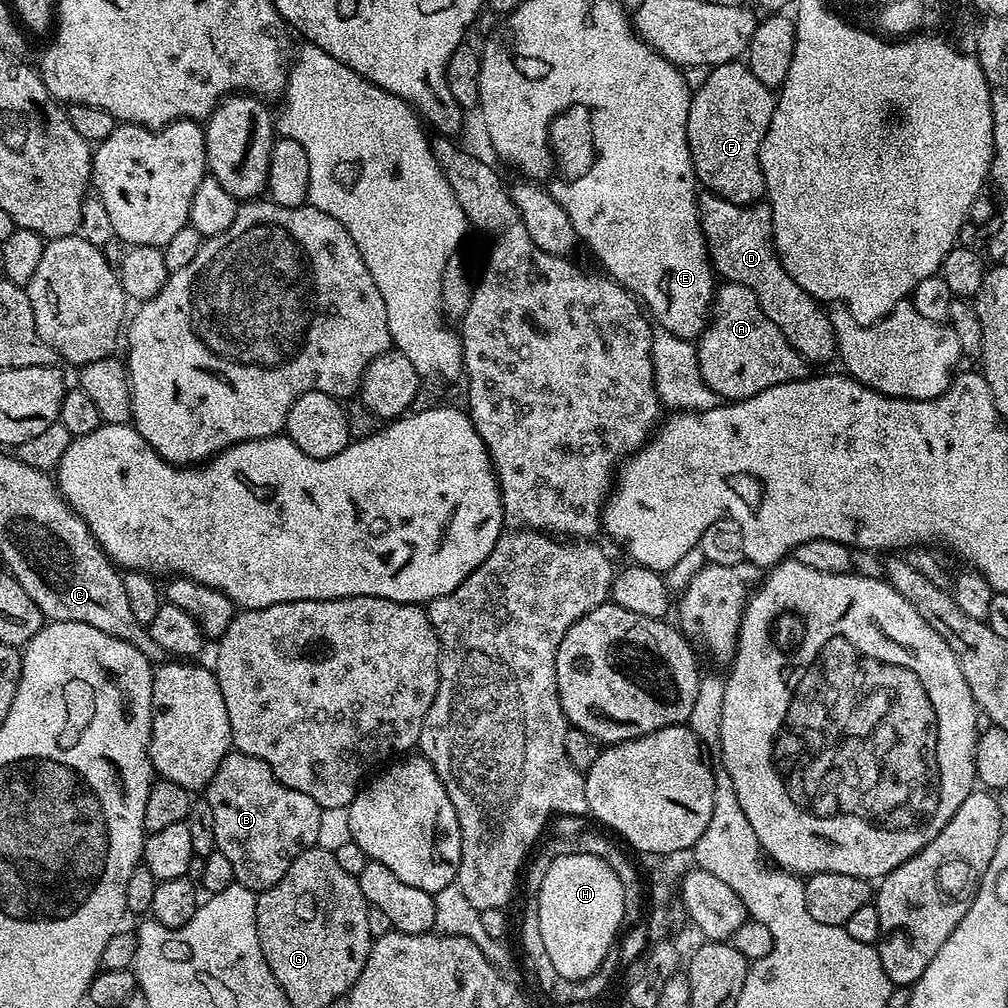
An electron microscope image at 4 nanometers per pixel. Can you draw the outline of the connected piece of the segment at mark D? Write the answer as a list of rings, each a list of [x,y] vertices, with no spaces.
[[[707,190],[696,197],[700,229],[708,243],[708,258],[717,277],[730,284],[746,286],[758,298],[766,318],[786,334],[786,342],[798,350],[809,365],[828,364],[837,359],[836,335],[828,312],[782,266],[772,241],[772,207],[766,202],[735,204]]]

